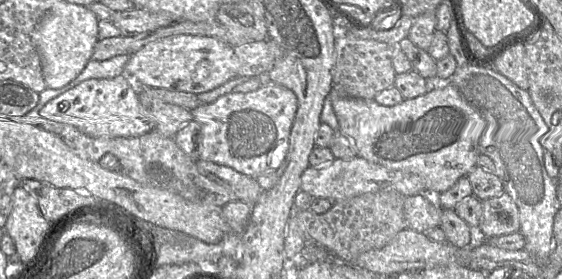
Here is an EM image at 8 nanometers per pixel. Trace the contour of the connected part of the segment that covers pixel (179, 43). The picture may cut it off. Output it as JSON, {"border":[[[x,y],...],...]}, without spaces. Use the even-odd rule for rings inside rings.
{"border":[[[180,34],[144,45],[129,57],[122,74],[149,87],[198,95],[232,79],[236,65],[233,47],[225,41],[201,35]]]}

